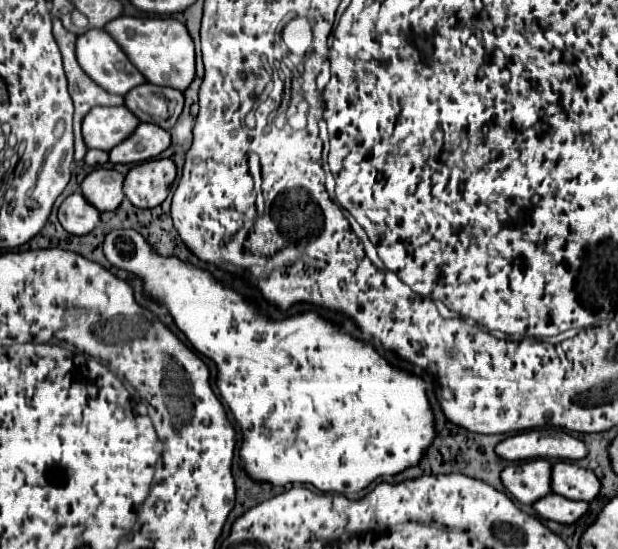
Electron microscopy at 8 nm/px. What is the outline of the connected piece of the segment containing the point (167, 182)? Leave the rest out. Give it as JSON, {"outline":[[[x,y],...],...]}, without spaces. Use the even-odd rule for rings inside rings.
{"outline":[[[156,158],[134,166],[126,174],[124,194],[138,208],[162,204],[176,180],[176,164],[170,158]]]}

